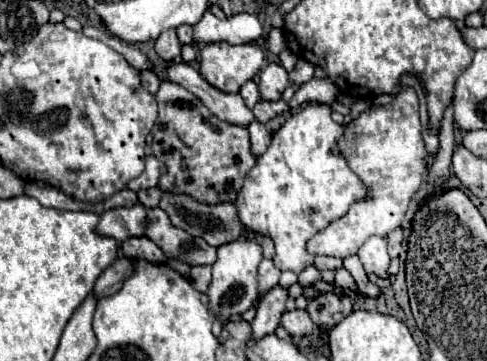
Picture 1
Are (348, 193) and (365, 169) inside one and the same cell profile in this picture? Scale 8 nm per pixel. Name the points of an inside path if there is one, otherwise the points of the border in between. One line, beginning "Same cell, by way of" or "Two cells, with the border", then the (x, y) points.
Two cells, with the border (338, 219), (347, 214), (351, 204), (364, 200), (367, 195), (367, 189), (363, 181), (349, 168), (347, 159), (342, 155)

